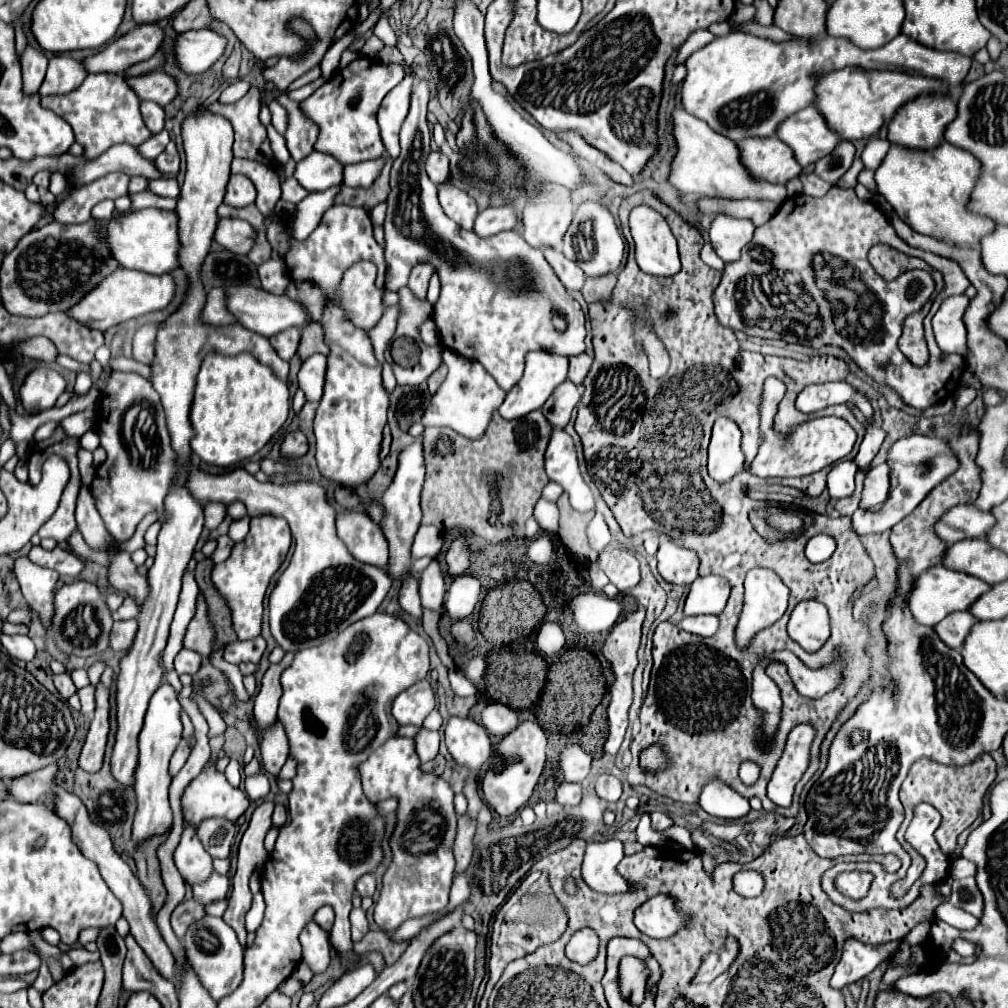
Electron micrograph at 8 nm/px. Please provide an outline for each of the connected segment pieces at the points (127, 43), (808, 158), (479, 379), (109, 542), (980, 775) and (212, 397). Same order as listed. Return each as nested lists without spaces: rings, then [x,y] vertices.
[[[157,22],[143,24],[127,32],[123,38],[115,40],[111,46],[101,50],[99,54],[85,58],[85,66],[89,72],[123,72],[129,66],[151,58],[161,42],[163,42],[163,28]]]
[[[807,106],[799,110],[799,114],[787,118],[787,122],[779,126],[777,138],[793,148],[793,154],[803,168],[831,154],[843,142],[815,106]]]
[[[447,348],[443,352],[443,362],[447,364],[449,374],[447,374],[445,382],[441,384],[441,388],[437,390],[437,394],[433,396],[431,406],[427,408],[427,414],[423,416],[421,422],[425,426],[445,426],[465,438],[477,440],[485,434],[493,414],[503,404],[507,392],[503,392],[499,388],[499,384],[493,380],[493,376],[489,376],[479,362],[463,358],[461,354],[455,354],[455,350]]]
[[[81,486],[79,500],[77,500],[77,510],[75,510],[75,518],[77,518],[77,528],[81,530],[85,542],[89,544],[89,548],[105,552],[105,554],[113,554],[113,552],[129,552],[131,554],[137,548],[145,546],[143,534],[145,534],[145,530],[147,530],[149,524],[157,521],[158,514],[157,512],[150,512],[145,517],[145,520],[139,524],[139,530],[135,532],[135,536],[131,540],[119,542],[117,538],[113,538],[109,534],[109,530],[105,528],[103,520],[99,518],[99,512],[95,510],[95,504],[93,504],[89,488]]]
[[[981,754],[977,760],[973,760],[973,762],[967,764],[967,766],[947,766],[947,764],[935,762],[935,760],[931,760],[931,758],[919,758],[919,760],[911,766],[911,770],[909,770],[909,774],[907,774],[907,778],[905,778],[905,782],[903,782],[903,786],[901,786],[901,802],[903,802],[903,806],[905,806],[905,820],[903,820],[903,824],[901,824],[899,832],[897,832],[899,844],[901,844],[901,846],[909,852],[909,856],[911,856],[911,866],[909,866],[909,870],[907,870],[907,878],[901,880],[901,882],[897,882],[897,884],[893,886],[893,894],[895,894],[895,896],[901,896],[903,892],[907,892],[909,886],[911,886],[911,884],[919,878],[919,874],[921,874],[921,860],[923,860],[923,858],[921,858],[921,856],[905,842],[905,838],[903,838],[905,830],[907,830],[911,818],[913,818],[915,806],[917,806],[919,802],[929,802],[931,806],[935,806],[935,808],[941,812],[943,824],[937,828],[935,838],[937,838],[937,844],[941,846],[941,852],[943,852],[945,856],[951,856],[953,850],[955,850],[955,844],[957,844],[957,836],[959,836],[967,826],[971,826],[971,824],[975,822],[977,814],[981,812],[983,796],[985,796],[985,792],[989,790],[989,786],[993,784],[993,780],[995,780],[995,760],[991,758],[991,754]]]
[[[207,354],[197,374],[195,398],[193,398],[191,414],[189,414],[191,428],[195,432],[195,436],[191,438],[191,450],[203,462],[211,466],[219,466],[219,468],[229,468],[233,464],[245,462],[253,454],[257,454],[273,438],[273,434],[277,434],[277,430],[287,420],[287,412],[289,412],[287,384],[279,382],[279,378],[273,376],[271,368],[255,362],[251,354],[239,354],[239,356]]]

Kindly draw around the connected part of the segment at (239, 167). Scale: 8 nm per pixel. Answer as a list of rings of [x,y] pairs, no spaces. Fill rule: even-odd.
[[[235,158],[231,164],[231,172],[245,174],[247,178],[253,180],[253,184],[257,188],[257,208],[265,216],[271,214],[277,204],[277,198],[279,198],[279,176],[275,174],[275,170],[269,168],[267,164],[255,162],[255,160]]]

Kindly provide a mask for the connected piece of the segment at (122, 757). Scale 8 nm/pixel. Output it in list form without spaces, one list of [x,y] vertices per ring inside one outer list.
[[[183,478],[173,486],[171,494],[167,496],[167,514],[169,520],[161,526],[159,540],[157,540],[157,556],[153,566],[149,568],[151,578],[151,602],[141,610],[139,614],[139,630],[135,636],[135,642],[129,650],[129,654],[121,660],[121,670],[117,676],[117,736],[113,746],[113,758],[111,758],[111,772],[113,776],[123,782],[131,784],[133,770],[137,766],[137,736],[143,726],[143,716],[149,704],[149,698],[159,688],[159,682],[163,680],[163,670],[159,666],[161,652],[167,644],[169,636],[169,624],[173,620],[173,612],[177,606],[179,590],[181,590],[181,576],[193,556],[195,544],[199,540],[199,534],[203,530],[203,510],[195,500],[189,498],[187,490],[181,486]]]

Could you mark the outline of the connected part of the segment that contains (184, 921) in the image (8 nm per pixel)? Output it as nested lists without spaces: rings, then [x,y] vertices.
[[[189,898],[189,900],[183,900],[181,904],[177,904],[177,908],[171,914],[171,926],[173,926],[173,932],[177,934],[177,938],[183,940],[187,926],[191,926],[191,922],[197,922],[203,916],[205,916],[203,904],[197,902],[195,898]]]

